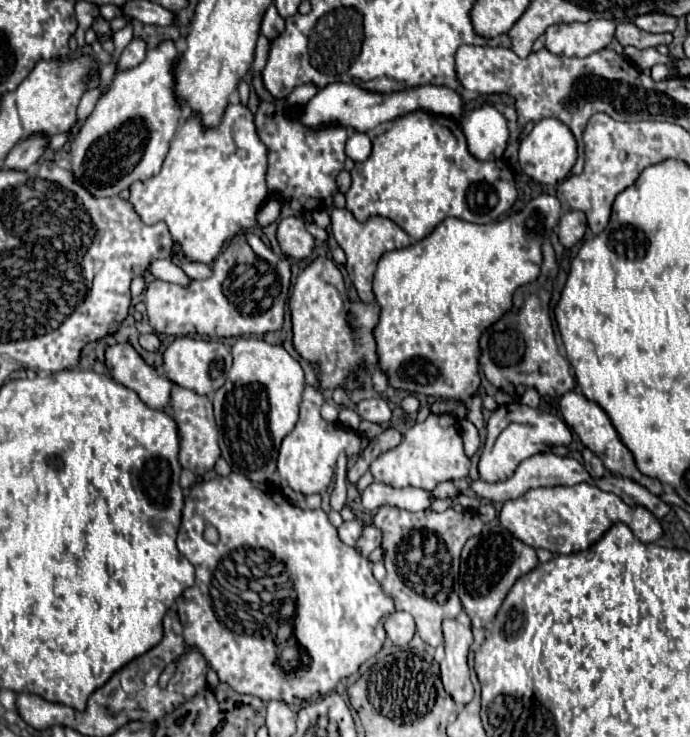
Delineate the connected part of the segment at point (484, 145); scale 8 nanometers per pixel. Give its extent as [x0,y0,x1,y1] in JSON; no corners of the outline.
[460,107,508,161]

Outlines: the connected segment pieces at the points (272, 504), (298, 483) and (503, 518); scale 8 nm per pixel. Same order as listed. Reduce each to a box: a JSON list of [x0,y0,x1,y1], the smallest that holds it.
[[176,473,396,705],[278,387,360,495],[500,483,632,555]]

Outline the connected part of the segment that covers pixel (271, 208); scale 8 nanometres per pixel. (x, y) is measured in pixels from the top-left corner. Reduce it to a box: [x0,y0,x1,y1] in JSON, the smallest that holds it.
[258,199,282,227]

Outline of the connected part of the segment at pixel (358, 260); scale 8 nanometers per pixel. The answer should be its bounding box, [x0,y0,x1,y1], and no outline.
[330,209,410,303]

